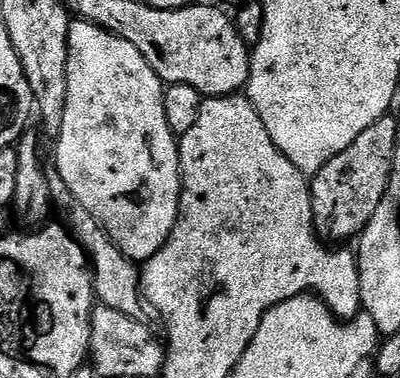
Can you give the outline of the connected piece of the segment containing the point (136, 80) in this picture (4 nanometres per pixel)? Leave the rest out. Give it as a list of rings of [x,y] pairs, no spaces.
[[[76,18],[68,26],[68,61],[66,62],[66,114],[62,118],[62,130],[55,137],[56,164],[55,171],[62,174],[62,182],[78,198],[94,218],[114,238],[114,242],[123,250],[131,260],[147,262],[162,250],[162,246],[170,238],[174,230],[176,215],[180,209],[180,146],[178,138],[170,130],[170,122],[166,122],[166,106],[164,105],[165,83],[160,79],[158,73],[152,69],[150,62],[126,42],[126,38],[118,38],[113,32],[107,32],[105,28],[94,26],[90,22]]]

